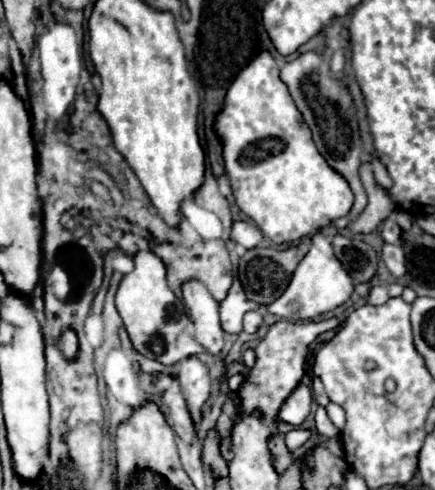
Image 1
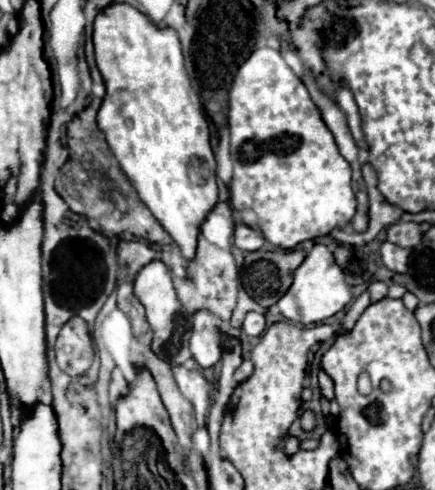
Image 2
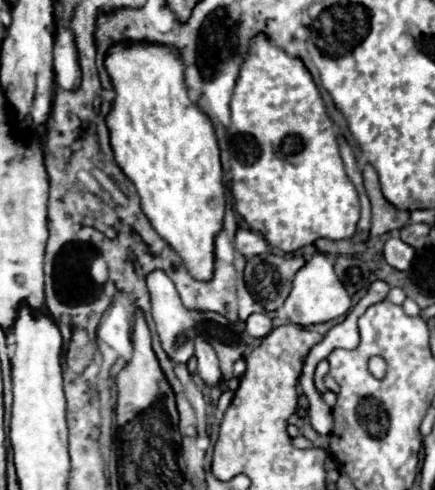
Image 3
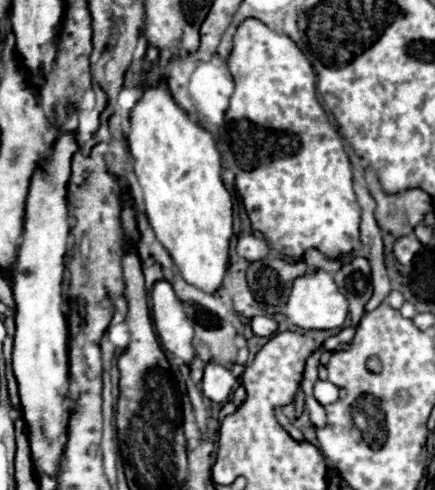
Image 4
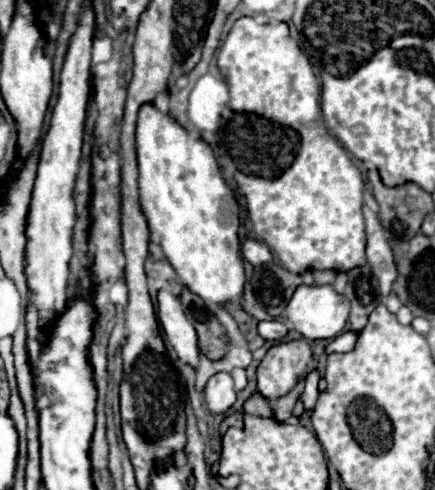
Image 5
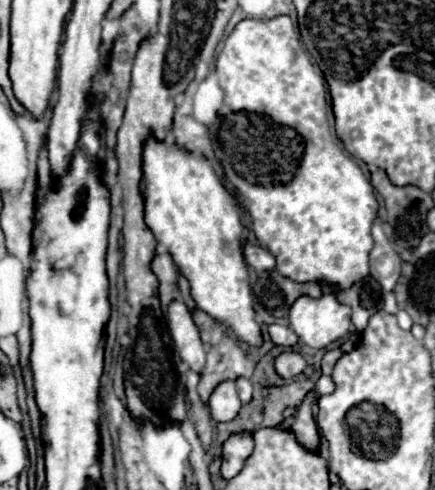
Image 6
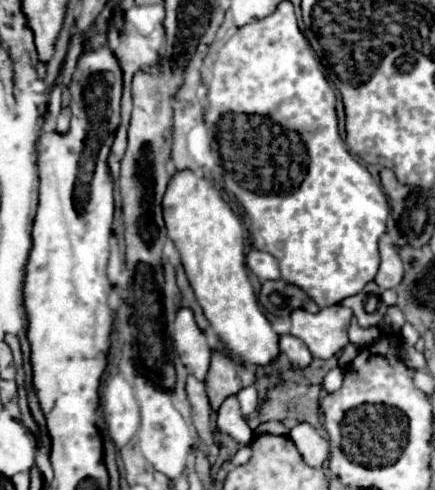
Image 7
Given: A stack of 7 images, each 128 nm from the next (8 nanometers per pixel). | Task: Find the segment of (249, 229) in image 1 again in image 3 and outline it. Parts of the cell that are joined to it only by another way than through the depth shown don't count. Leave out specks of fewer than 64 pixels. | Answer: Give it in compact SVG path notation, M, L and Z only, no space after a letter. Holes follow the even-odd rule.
M240 228L236 232L236 250L240 254L244 254L246 258L252 258L252 256L258 256L258 254L266 252L268 244L258 232L248 230L248 228Z

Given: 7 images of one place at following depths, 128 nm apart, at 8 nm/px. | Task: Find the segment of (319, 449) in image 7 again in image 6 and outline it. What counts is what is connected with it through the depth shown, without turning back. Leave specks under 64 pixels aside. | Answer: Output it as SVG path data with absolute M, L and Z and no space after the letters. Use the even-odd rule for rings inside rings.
M316 390L308 392L308 396L304 398L304 404L300 404L300 408L298 408L296 422L290 428L298 436L300 444L306 446L308 450L320 448L320 434L318 434L318 426L314 422L314 410L312 410L314 402L316 402Z

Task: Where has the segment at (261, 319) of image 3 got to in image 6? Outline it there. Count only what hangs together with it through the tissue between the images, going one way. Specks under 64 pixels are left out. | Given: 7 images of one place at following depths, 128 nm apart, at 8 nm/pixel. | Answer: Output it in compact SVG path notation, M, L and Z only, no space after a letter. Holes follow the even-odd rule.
M270 324L268 326L268 334L270 334L270 338L272 338L274 344L292 346L292 344L298 342L298 336L288 326L282 326L282 324Z

